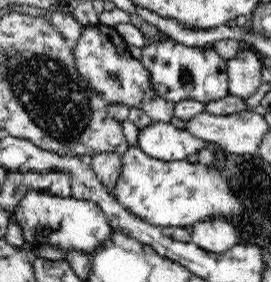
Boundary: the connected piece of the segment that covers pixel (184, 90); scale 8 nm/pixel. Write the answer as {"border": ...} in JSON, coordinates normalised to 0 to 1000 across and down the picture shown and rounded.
{"border":[[[546,124],[531,131],[517,223],[546,248],[550,298],[590,351],[638,365],[694,351],[760,365],[849,337],[838,213],[782,163],[697,167],[620,128],[583,131],[583,142]]]}

